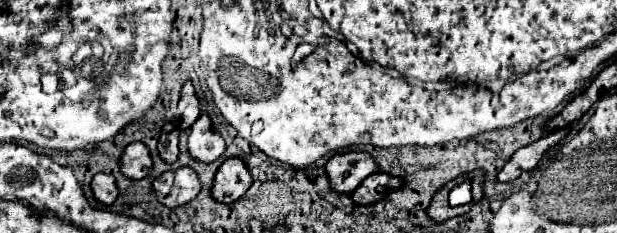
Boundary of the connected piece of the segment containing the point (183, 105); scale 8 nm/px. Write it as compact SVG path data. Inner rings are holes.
M185 82L181 88L181 100L177 104L177 112L175 112L173 122L177 124L179 130L189 130L191 124L199 118L199 114L201 114L201 110L199 110L199 100L195 96L193 84Z

